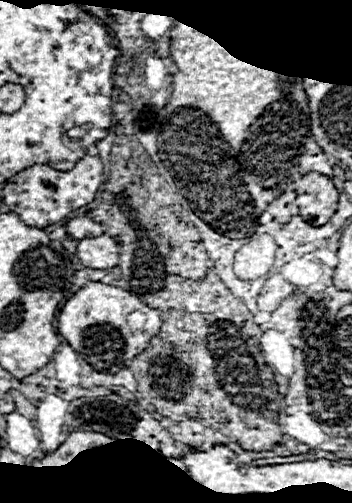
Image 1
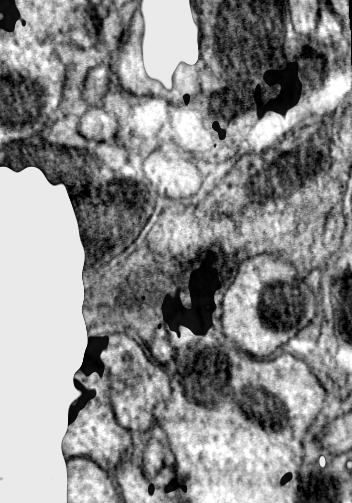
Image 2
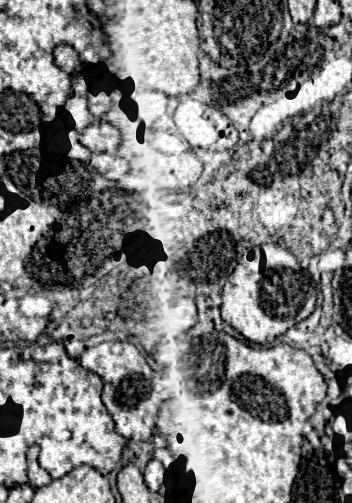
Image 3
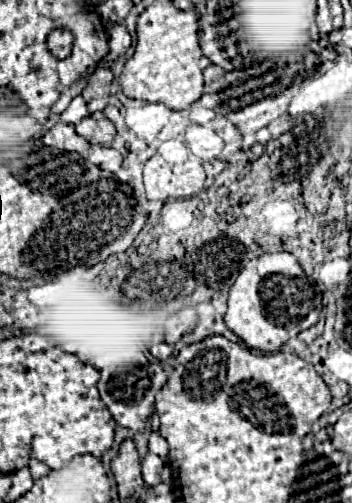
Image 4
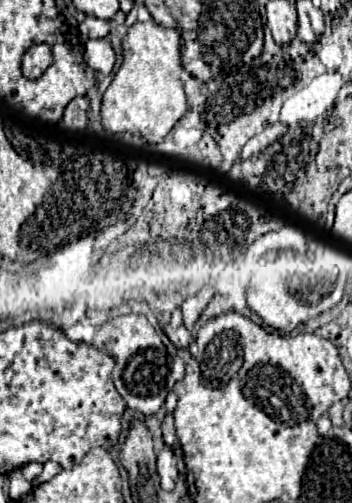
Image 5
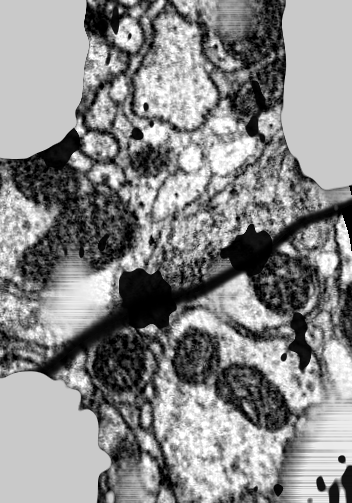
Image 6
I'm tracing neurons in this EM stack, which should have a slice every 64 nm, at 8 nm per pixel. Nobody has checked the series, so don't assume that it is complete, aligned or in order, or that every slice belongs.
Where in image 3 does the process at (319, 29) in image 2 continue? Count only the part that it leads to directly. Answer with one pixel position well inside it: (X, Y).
(328, 12)

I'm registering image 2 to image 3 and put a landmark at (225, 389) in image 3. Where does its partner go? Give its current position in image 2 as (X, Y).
(227, 398)

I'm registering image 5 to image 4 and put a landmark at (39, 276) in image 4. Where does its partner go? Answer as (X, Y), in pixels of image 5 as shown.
(38, 259)

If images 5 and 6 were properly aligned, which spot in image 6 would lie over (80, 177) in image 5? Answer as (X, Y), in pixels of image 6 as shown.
(85, 217)

